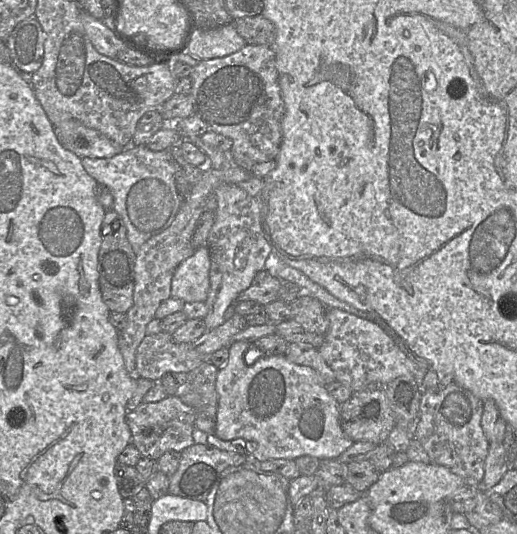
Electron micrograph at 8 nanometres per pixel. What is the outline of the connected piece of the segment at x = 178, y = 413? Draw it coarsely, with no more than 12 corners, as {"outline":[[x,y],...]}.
{"outline":[[178,396],[127,411],[144,458],[194,445],[195,411]]}

